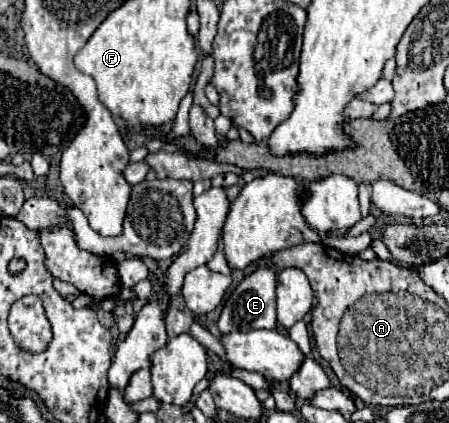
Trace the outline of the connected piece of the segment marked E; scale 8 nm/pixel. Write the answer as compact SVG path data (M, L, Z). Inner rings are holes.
M258 267L254 273L246 275L236 289L228 295L218 329L222 335L234 331L254 331L254 329L276 329L276 273L270 267Z

